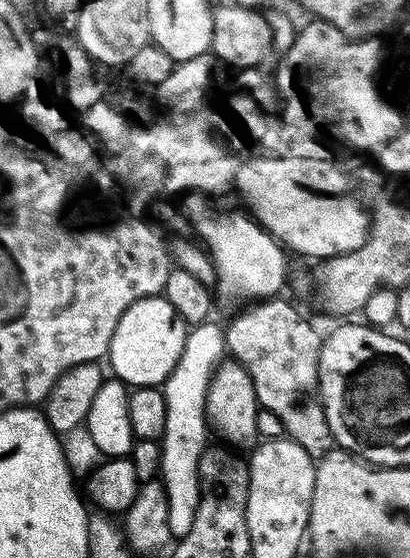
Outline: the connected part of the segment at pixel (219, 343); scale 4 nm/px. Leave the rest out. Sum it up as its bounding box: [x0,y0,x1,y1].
[160,319,226,536]

